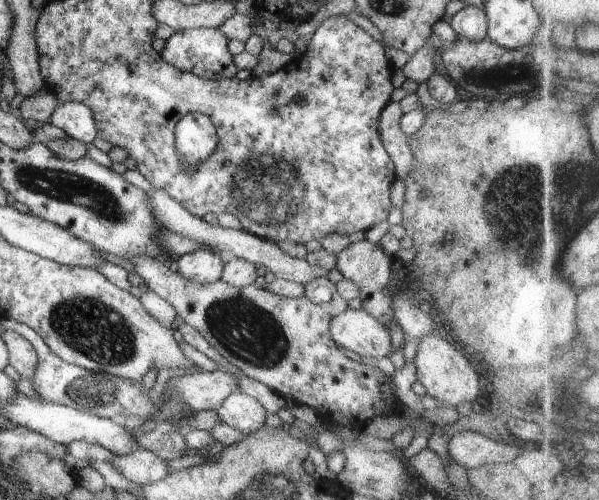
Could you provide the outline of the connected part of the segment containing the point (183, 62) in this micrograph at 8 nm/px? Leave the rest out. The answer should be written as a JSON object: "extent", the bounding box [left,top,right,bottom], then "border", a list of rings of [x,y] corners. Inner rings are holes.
{"extent":[160,27,238,79],"border":[[[199,27],[176,31],[165,41],[160,55],[163,61],[179,71],[187,71],[203,79],[232,79],[238,73],[233,63],[234,56],[228,49],[228,39],[218,28]]]}

